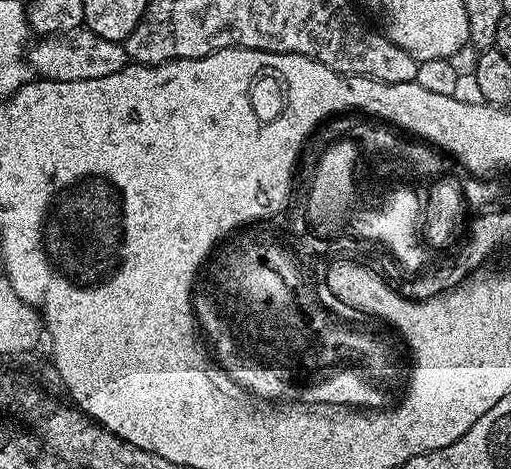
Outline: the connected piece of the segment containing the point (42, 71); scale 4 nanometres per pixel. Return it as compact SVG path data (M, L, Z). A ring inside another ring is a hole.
M74 30L60 36L43 36L27 52L27 63L38 77L59 82L83 82L87 78L107 78L130 63L122 42L99 38L88 30Z

